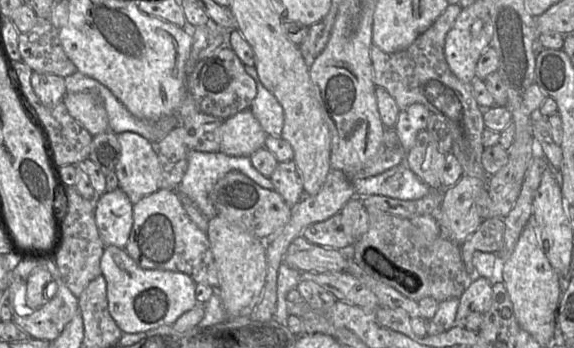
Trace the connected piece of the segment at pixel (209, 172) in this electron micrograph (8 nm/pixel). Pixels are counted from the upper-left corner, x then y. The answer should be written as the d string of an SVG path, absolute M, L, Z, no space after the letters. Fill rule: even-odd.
M190 150L188 153L187 169L177 188L177 192L193 202L201 213L209 220L216 216L216 208L211 199L213 187L220 178L232 170L242 172L265 189L274 190L271 180L255 169L249 157L230 156L219 151L198 152L196 150Z

